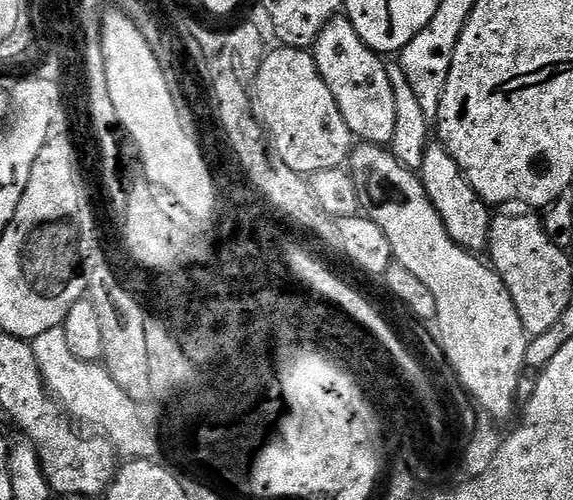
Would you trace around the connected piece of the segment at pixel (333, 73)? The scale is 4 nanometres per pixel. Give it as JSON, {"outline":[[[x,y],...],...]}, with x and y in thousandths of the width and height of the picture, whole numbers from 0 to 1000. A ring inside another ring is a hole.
{"outline":[[[602,32],[576,36],[557,74],[550,78],[546,114],[560,144],[560,160],[574,168],[602,248],[628,286],[675,292],[691,282],[693,200],[686,192],[686,168],[679,160],[675,124],[653,100],[646,100],[623,72],[623,56]]]}

